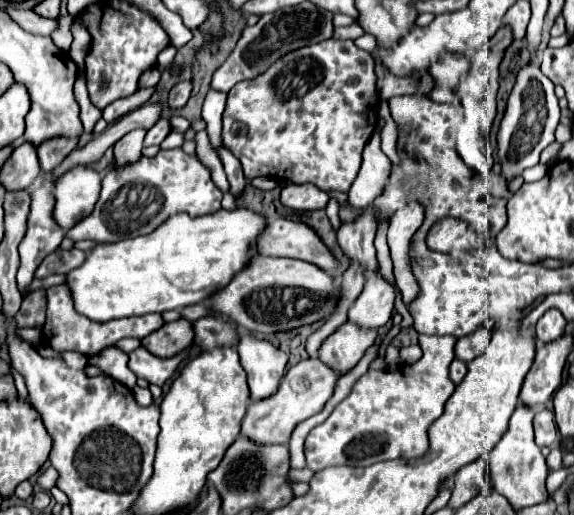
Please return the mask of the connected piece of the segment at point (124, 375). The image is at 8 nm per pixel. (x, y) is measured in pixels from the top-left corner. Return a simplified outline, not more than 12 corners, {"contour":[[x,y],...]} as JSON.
{"contour":[[117,346],[89,356],[87,364],[127,388],[135,374],[127,368],[127,354]]}

